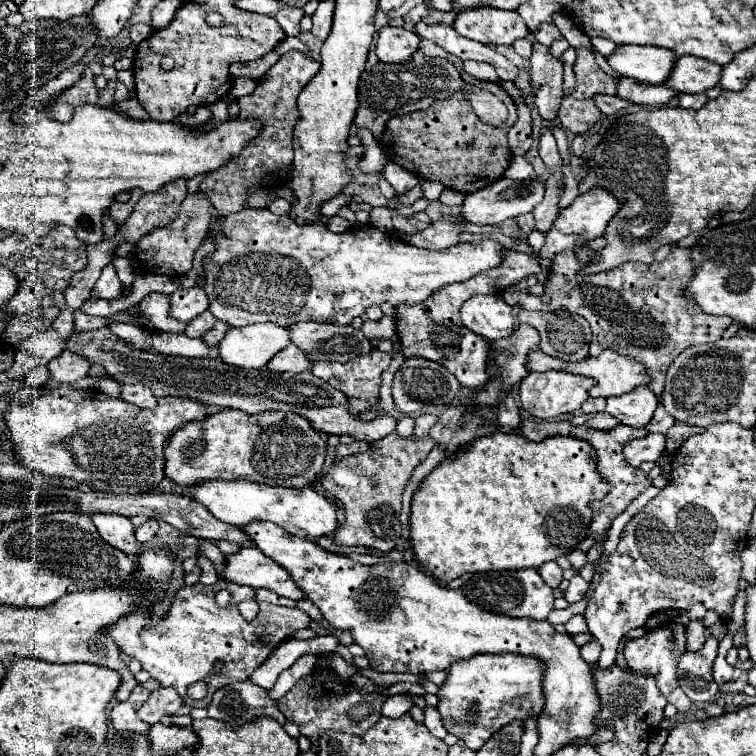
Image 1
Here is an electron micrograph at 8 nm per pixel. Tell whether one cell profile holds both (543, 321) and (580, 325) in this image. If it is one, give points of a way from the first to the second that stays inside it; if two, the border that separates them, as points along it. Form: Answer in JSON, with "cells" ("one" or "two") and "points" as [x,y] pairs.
{"cells":"one","points":[[561,327]]}

